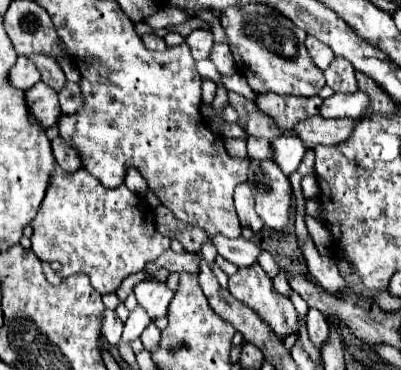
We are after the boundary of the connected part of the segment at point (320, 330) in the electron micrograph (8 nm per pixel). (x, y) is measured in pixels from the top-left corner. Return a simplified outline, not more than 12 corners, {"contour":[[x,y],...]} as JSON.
{"contour":[[317,308],[307,312],[307,330],[313,344],[329,338],[325,316]]}

